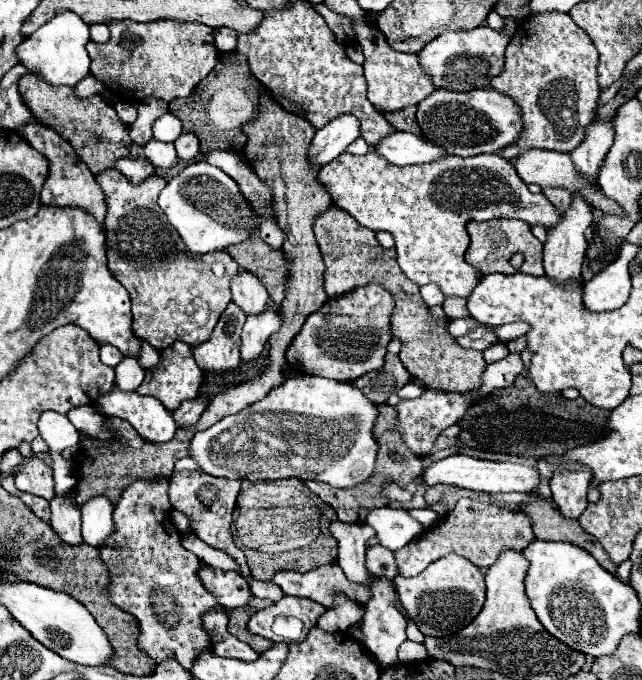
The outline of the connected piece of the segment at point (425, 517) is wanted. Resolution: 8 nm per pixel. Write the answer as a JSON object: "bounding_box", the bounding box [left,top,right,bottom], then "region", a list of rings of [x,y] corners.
{"bounding_box":[407,509,435,525],"region":[[[407,509],[407,513],[415,521],[419,521],[421,525],[427,525],[427,523],[431,523],[431,519],[435,519],[435,511],[433,509]]]}

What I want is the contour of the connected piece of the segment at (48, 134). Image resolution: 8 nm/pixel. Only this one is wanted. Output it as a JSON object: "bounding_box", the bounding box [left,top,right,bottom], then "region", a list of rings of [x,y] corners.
{"bounding_box":[17,123,107,227],"region":[[[29,123],[29,125],[21,127],[17,133],[25,141],[29,141],[29,145],[33,145],[35,149],[39,149],[49,159],[49,177],[47,177],[47,181],[43,185],[43,191],[41,191],[41,203],[47,205],[47,207],[83,209],[85,213],[89,213],[103,227],[103,219],[107,215],[107,203],[105,203],[103,191],[97,185],[95,175],[79,159],[79,155],[69,145],[69,141],[65,141],[63,137],[59,137],[59,133],[55,133],[51,127],[43,127],[39,123],[37,125],[35,123]]]}

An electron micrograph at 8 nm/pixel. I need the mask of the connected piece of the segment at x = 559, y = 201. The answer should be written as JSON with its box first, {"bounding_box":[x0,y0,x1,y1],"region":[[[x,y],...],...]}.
{"bounding_box":[543,187,571,213],"region":[[[551,187],[551,189],[543,189],[543,195],[559,209],[559,213],[563,213],[571,203],[571,193],[567,193],[567,189]]]}

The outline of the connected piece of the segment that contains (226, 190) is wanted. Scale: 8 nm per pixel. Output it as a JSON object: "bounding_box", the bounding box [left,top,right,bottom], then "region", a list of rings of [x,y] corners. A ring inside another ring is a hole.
{"bounding_box":[159,163,259,255],"region":[[[193,163],[169,179],[167,187],[159,195],[159,207],[167,215],[169,223],[177,229],[183,243],[191,253],[203,255],[211,251],[223,251],[231,245],[241,243],[241,225],[243,235],[253,235],[259,225],[259,217],[253,207],[243,197],[239,183],[223,173],[219,167],[207,163]],[[249,211],[251,217],[249,217]],[[249,227],[255,227],[249,231]]]}

